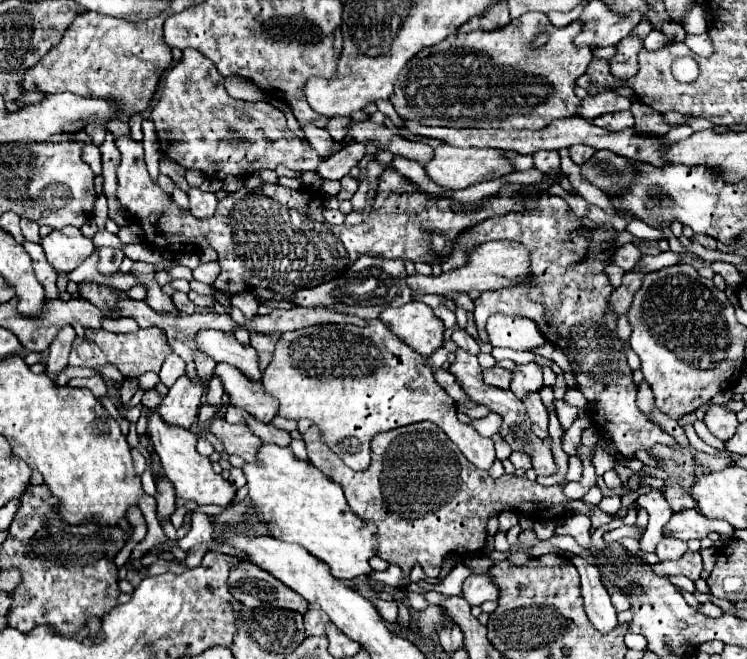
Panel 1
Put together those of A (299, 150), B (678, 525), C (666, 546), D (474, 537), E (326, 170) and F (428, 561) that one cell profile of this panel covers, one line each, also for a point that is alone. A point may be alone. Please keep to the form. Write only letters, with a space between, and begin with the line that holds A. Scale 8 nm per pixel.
A
B
C
D F
E

